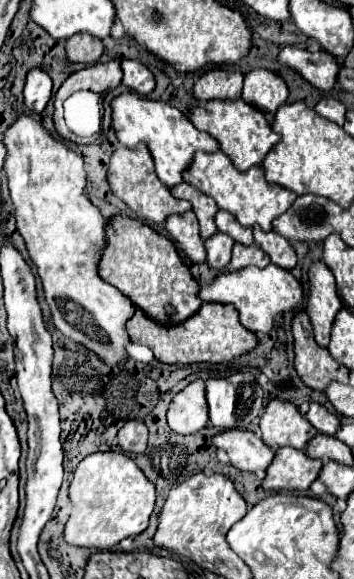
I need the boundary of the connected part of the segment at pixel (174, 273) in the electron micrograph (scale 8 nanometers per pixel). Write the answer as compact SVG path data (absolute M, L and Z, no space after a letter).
M113 217L105 231L109 243L99 263L101 277L127 295L135 307L159 325L179 325L199 311L203 305L199 297L201 287L181 263L175 245L167 237L155 233L149 225L127 217Z

